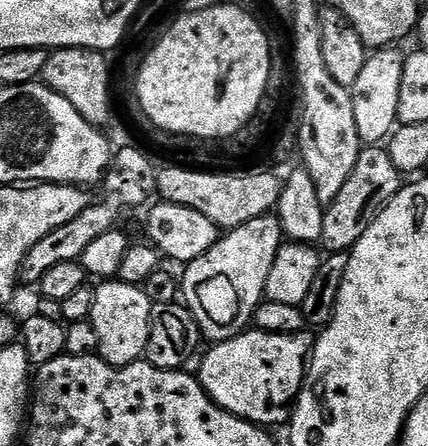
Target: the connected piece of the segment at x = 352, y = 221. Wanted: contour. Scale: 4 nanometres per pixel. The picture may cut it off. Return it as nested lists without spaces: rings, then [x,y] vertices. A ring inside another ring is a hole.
[[[361,148],[358,163],[354,163],[354,171],[350,171],[350,179],[346,179],[342,191],[338,191],[334,203],[327,205],[324,210],[319,244],[325,245],[329,254],[351,251],[358,239],[366,235],[366,227],[370,227],[372,220],[401,187],[402,175],[398,167],[394,167],[394,159],[390,159],[387,148]]]

